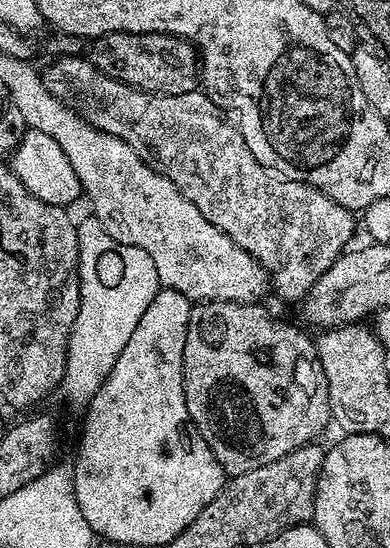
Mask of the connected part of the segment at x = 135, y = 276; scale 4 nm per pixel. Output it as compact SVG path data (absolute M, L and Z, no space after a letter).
M94 218L80 223L78 230L79 313L69 334L61 393L73 407L83 410L109 378L121 350L125 350L125 342L137 330L141 314L149 310L149 302L153 302L161 285L157 266L153 266L153 258L145 250L117 242Z

